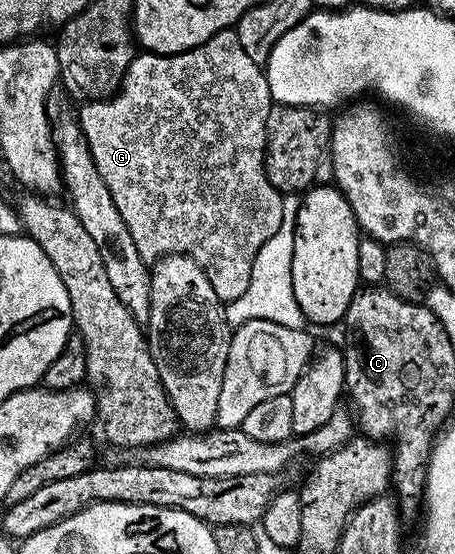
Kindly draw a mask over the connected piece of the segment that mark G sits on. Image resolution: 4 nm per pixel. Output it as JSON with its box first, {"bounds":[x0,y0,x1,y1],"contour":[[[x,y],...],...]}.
{"bounds":[76,29,284,304],"contour":[[[228,29],[221,30],[204,44],[179,54],[135,53],[126,75],[122,77],[117,94],[79,105],[76,111],[84,140],[96,164],[96,172],[100,172],[104,184],[108,184],[108,192],[112,192],[112,200],[116,203],[124,224],[128,224],[128,232],[132,232],[132,240],[143,260],[147,264],[153,264],[169,254],[188,255],[196,260],[196,264],[200,264],[200,268],[208,276],[208,284],[212,284],[216,296],[224,304],[236,300],[236,296],[244,296],[244,291],[248,289],[248,280],[252,280],[252,264],[256,260],[256,252],[260,252],[260,248],[264,248],[264,240],[269,240],[276,228],[280,228],[280,220],[284,216],[283,195],[276,188],[272,188],[266,175],[266,121],[271,105],[265,69],[248,57],[248,52],[240,48],[237,33]]]}

